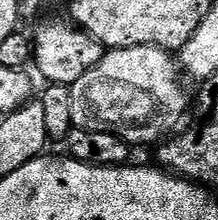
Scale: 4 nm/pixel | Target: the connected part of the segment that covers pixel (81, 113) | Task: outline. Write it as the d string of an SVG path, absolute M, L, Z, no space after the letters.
M156 46L108 50L96 67L86 72L86 76L78 76L76 83L70 87L73 127L77 130L117 134L132 148L148 146L151 142L159 144L181 129L180 121L183 120L184 113L187 110L189 113L190 110L190 98L188 102L188 94L180 83L180 76L182 74L178 69L177 59L169 51L160 50Z

